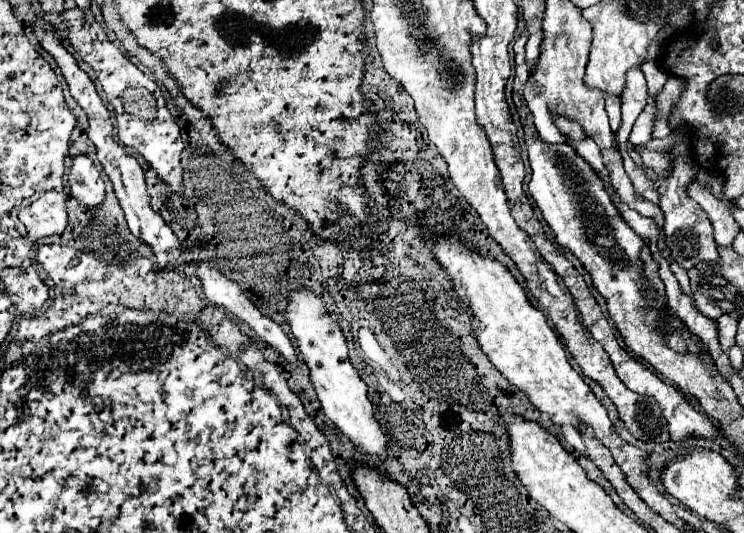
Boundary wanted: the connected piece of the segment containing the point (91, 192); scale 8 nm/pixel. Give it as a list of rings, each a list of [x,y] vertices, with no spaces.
[[[76,155],[70,165],[70,189],[72,195],[88,207],[96,207],[104,199],[104,181],[96,169],[96,163],[86,155]]]

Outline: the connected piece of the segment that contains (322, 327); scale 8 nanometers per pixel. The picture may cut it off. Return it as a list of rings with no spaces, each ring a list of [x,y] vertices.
[[[298,287],[290,293],[286,305],[286,321],[298,343],[298,351],[310,369],[310,381],[318,393],[324,415],[362,451],[368,455],[384,455],[388,437],[382,433],[372,413],[372,403],[366,397],[366,383],[348,361],[348,345],[340,325],[332,319],[322,299],[308,287]]]

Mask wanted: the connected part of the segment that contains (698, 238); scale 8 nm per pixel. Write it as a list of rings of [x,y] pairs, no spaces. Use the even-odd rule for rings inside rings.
[[[682,155],[676,159],[676,171],[664,179],[658,187],[658,195],[660,195],[660,209],[666,215],[666,225],[664,225],[664,233],[666,233],[666,245],[672,251],[672,259],[676,263],[680,263],[680,267],[684,269],[692,269],[698,263],[716,263],[718,261],[718,245],[714,241],[714,229],[712,223],[706,215],[706,211],[692,201],[684,187],[686,183],[698,173],[696,163],[692,161],[690,155]]]

